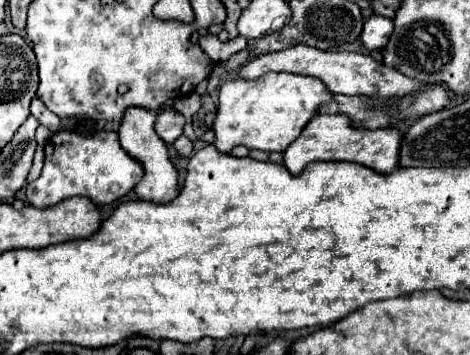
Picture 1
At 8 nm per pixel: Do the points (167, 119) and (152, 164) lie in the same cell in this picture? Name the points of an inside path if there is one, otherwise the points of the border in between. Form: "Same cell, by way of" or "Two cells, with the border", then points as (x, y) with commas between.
Two cells, with the border (159, 110), (159, 114), (155, 119), (154, 128), (155, 131), (159, 134), (159, 137), (163, 140), (163, 143), (166, 143), (168, 145)

